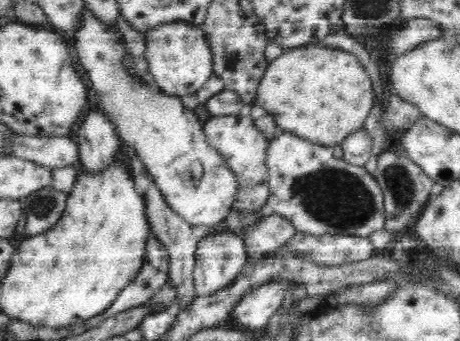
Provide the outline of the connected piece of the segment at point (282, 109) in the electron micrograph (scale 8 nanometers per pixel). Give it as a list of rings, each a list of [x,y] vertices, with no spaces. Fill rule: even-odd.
[[[316,42],[307,47],[283,50],[277,59],[270,61],[259,82],[256,99],[274,117],[273,123],[281,131],[332,147],[343,142],[347,135],[363,128],[363,122],[374,106],[375,96],[369,74],[354,54]]]

